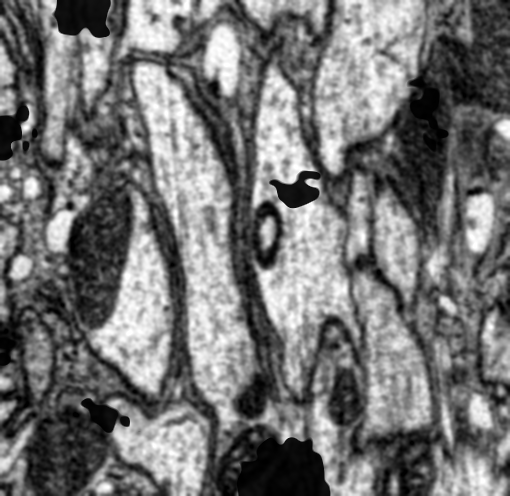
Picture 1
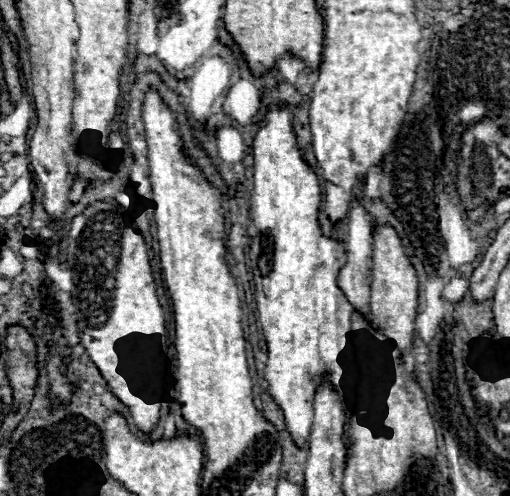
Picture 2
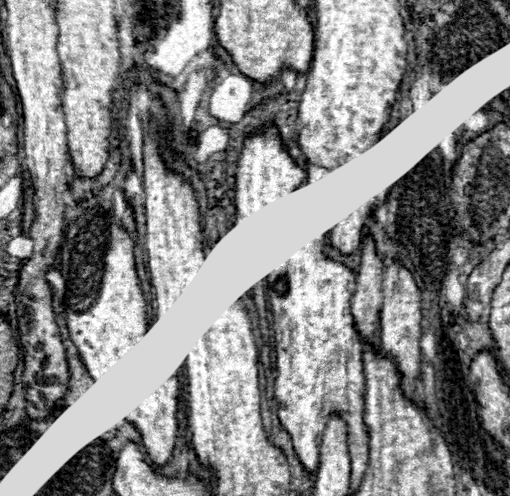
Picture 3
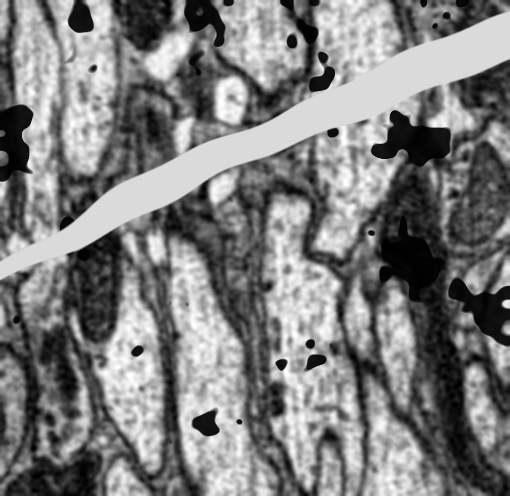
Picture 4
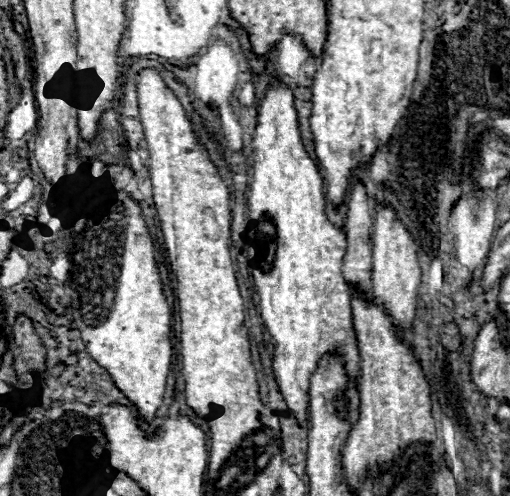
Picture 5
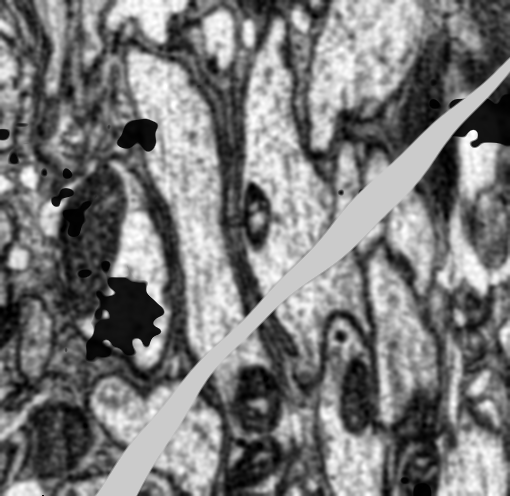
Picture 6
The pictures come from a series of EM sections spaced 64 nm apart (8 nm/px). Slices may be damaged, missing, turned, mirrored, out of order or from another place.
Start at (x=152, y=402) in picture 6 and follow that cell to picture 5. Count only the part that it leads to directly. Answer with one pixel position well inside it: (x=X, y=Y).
(x=169, y=466)

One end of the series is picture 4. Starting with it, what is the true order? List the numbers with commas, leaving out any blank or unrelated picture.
4, 3, 2, 5, 1, 6

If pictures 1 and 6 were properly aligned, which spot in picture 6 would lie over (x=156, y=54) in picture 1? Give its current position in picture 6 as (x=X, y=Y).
(x=152, y=51)

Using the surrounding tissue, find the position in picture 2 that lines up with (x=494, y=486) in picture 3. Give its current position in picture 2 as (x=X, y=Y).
(x=479, y=469)

